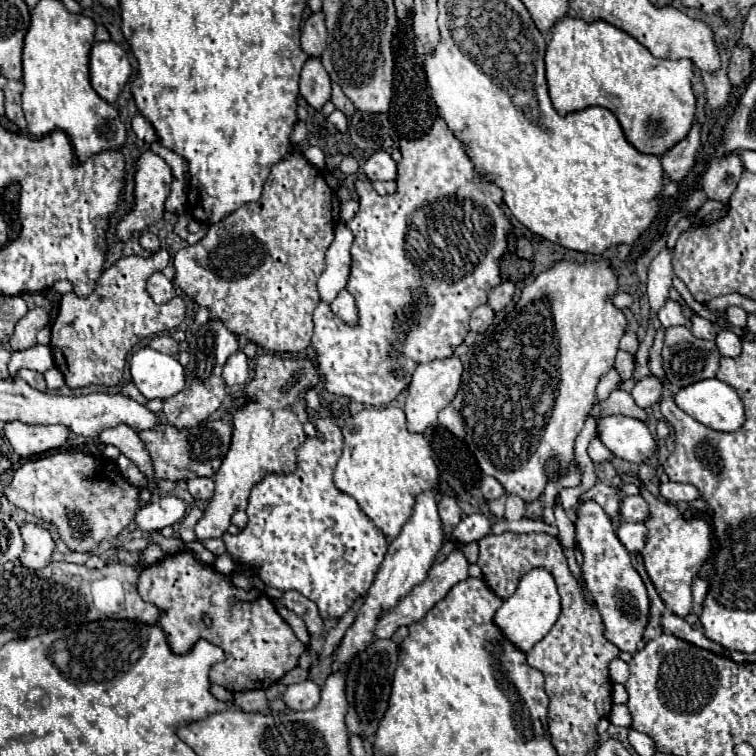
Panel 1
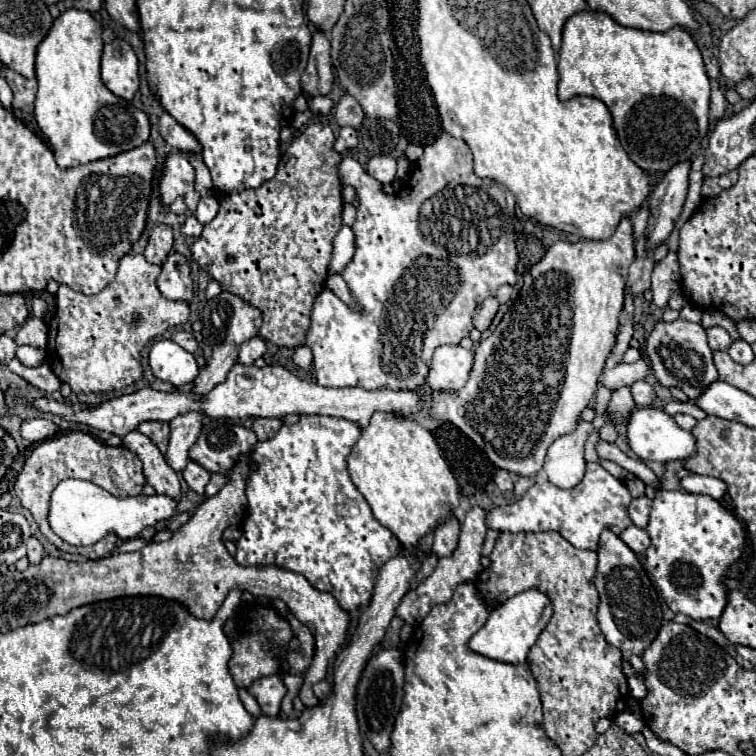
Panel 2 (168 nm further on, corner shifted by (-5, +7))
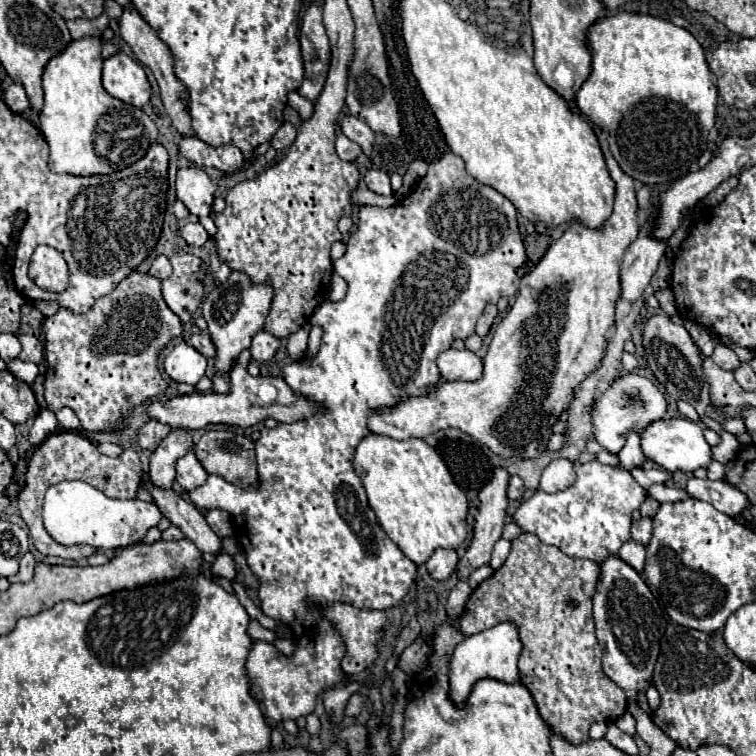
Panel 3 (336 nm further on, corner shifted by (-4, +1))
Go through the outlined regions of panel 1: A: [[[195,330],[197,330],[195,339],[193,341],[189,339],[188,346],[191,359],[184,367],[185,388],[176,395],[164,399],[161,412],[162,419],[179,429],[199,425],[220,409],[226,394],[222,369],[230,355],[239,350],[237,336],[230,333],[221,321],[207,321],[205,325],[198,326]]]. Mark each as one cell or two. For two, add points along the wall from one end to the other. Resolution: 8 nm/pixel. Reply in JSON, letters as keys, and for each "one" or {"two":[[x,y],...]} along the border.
{"A":"one"}

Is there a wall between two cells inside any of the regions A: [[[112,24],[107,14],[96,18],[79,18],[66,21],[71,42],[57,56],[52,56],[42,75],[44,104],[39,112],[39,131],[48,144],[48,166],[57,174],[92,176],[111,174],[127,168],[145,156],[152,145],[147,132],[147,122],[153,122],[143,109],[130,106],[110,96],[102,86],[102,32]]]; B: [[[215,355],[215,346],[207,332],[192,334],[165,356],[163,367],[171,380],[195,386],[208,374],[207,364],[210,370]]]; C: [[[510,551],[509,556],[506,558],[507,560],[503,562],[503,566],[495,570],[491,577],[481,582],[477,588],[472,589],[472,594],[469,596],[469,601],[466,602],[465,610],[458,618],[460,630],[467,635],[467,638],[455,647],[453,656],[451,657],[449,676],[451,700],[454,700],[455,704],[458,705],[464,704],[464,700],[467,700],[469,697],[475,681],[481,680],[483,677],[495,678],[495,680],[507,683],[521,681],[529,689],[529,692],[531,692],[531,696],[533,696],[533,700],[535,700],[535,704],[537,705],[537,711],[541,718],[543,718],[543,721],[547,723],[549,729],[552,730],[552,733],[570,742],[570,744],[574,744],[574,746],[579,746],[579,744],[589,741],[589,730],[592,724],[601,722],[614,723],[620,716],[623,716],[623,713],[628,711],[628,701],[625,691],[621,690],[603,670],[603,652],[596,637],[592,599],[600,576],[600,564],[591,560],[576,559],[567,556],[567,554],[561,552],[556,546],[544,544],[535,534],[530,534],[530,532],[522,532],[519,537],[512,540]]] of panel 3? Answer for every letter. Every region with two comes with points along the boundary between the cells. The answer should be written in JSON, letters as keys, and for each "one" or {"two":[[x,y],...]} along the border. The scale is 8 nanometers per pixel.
{"A":{"two":[[100,37],[88,35],[72,39]]},"B":{"two":[[183,341],[197,350],[210,360]]},"C":{"two":[[467,636],[503,620],[514,621],[523,645],[517,662],[520,680]]}}

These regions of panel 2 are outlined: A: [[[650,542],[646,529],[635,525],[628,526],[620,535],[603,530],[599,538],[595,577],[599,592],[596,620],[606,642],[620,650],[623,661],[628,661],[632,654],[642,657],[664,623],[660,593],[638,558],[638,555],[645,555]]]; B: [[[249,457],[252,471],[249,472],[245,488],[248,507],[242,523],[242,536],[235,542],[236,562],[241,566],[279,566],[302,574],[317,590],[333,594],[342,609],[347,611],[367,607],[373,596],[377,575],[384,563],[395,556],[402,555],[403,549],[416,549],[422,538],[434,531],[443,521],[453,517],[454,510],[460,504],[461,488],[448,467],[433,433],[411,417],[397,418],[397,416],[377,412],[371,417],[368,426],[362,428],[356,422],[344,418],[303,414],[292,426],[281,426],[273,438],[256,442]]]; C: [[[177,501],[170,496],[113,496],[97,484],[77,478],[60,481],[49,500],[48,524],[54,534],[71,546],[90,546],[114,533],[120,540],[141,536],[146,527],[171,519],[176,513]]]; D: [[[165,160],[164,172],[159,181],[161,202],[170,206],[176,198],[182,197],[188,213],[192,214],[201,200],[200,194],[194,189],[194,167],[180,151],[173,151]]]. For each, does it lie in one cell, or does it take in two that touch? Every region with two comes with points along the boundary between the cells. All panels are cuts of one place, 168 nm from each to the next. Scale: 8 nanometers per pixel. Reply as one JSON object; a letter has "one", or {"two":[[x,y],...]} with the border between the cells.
{"A":{"two":[[619,535],[627,545],[637,555]]},"B":{"two":[[362,428],[347,456],[347,471],[373,515],[392,532],[403,548]]},"C":"one","D":"one"}

